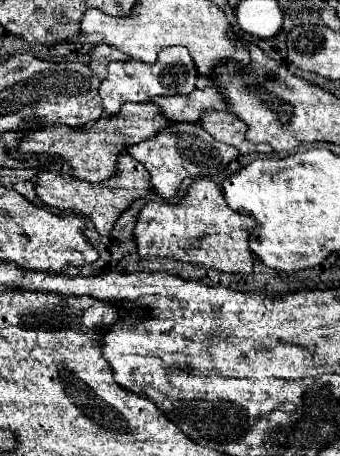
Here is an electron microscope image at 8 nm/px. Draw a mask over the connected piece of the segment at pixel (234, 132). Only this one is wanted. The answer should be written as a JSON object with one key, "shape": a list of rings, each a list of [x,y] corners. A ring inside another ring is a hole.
{"shape":[[[207,112],[201,120],[201,126],[219,142],[225,142],[229,146],[239,148],[241,154],[253,154],[253,152],[261,152],[261,146],[255,146],[251,142],[247,142],[245,132],[247,132],[247,124],[237,118],[231,112]]]}

